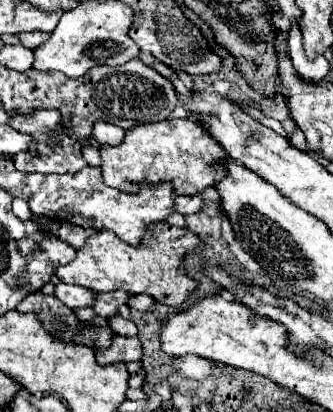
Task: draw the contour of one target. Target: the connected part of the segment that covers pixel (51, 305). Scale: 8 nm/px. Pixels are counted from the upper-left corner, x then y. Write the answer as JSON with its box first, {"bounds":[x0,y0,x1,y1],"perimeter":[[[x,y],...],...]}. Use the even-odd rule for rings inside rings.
{"bounds":[16,293,84,343],"perimeter":[[[32,293],[16,307],[16,311],[34,313],[52,337],[66,343],[72,343],[74,335],[84,331],[84,323],[76,319],[76,313],[54,295]]]}

